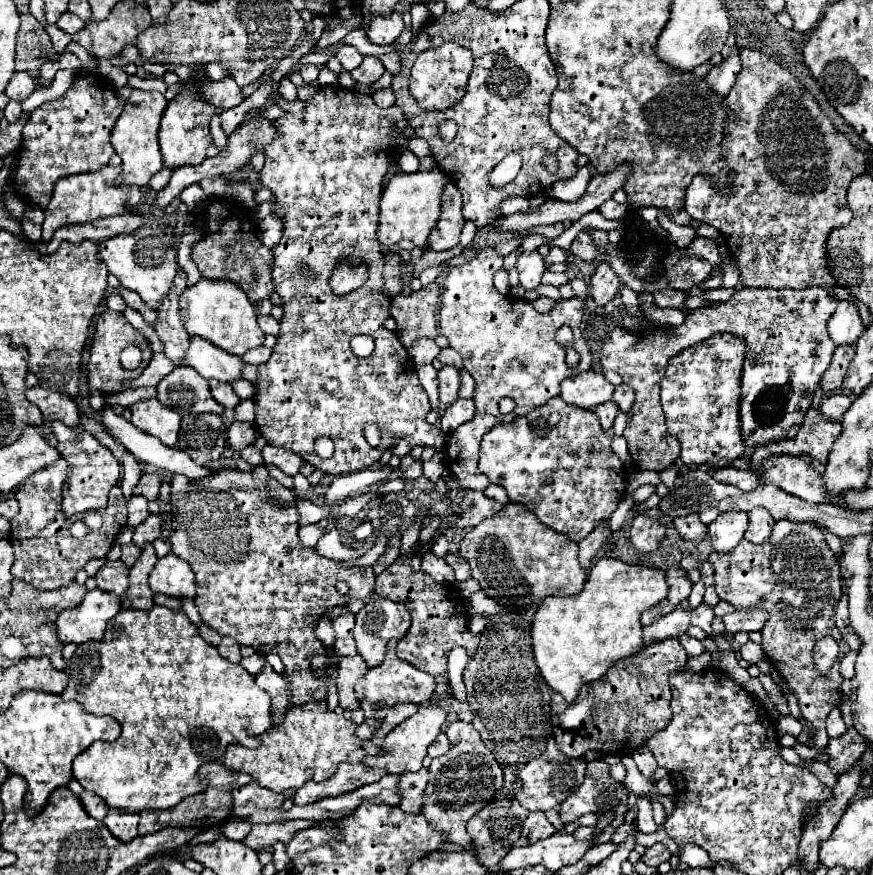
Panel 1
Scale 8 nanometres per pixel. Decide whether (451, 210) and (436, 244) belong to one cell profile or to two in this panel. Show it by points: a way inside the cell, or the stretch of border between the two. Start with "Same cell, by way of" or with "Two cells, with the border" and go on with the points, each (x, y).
Same cell, by way of (454, 225), (445, 243)

